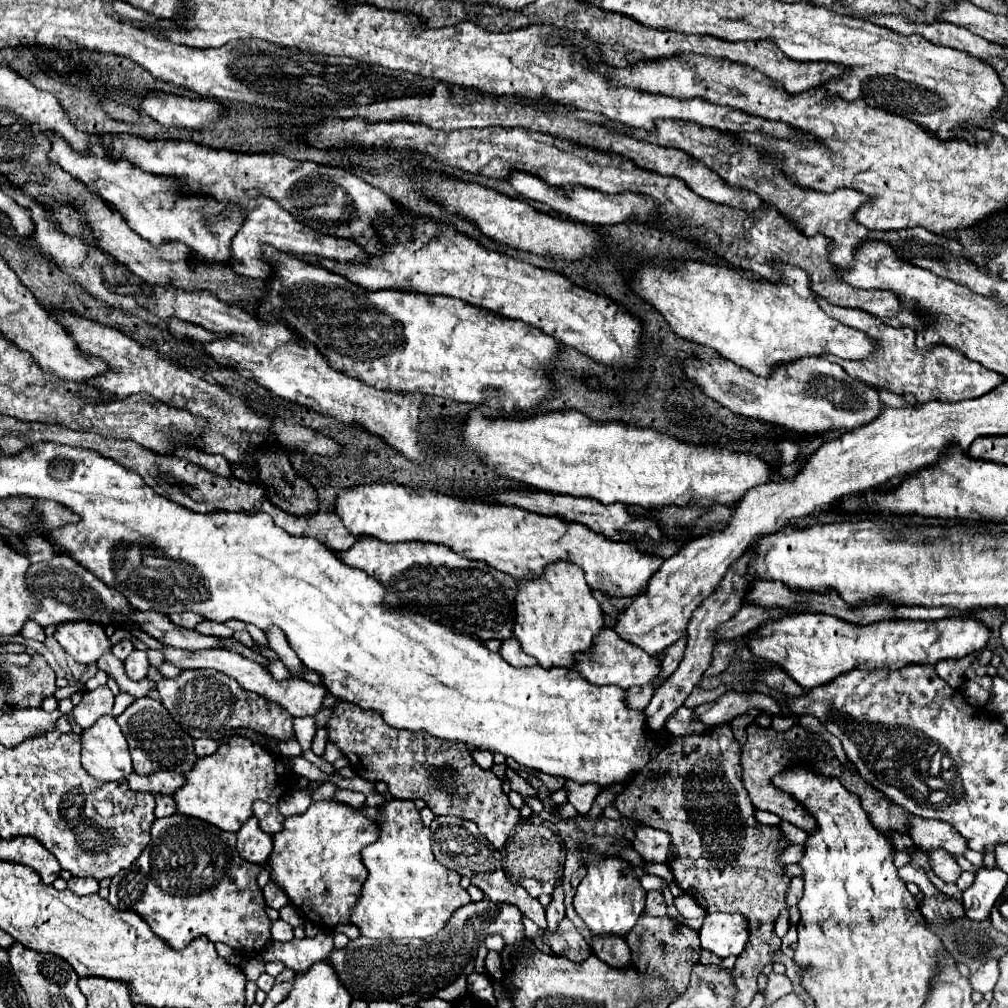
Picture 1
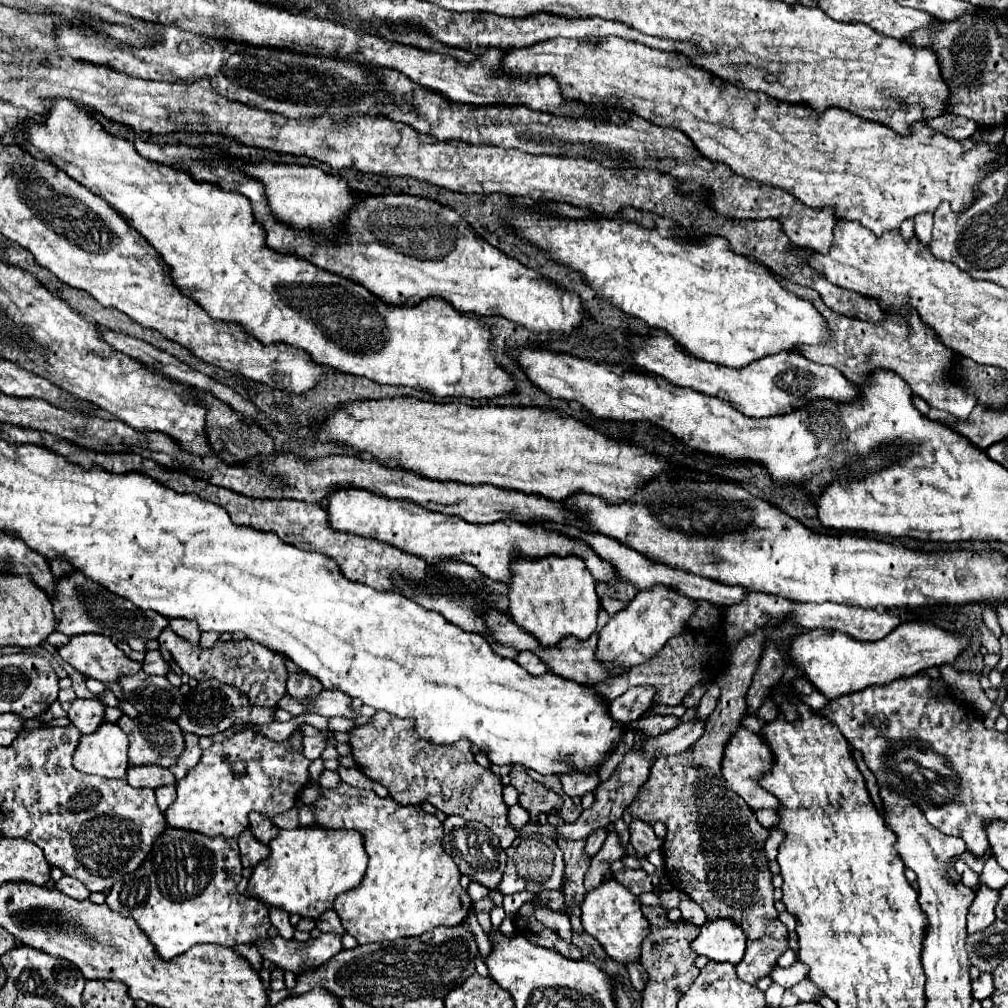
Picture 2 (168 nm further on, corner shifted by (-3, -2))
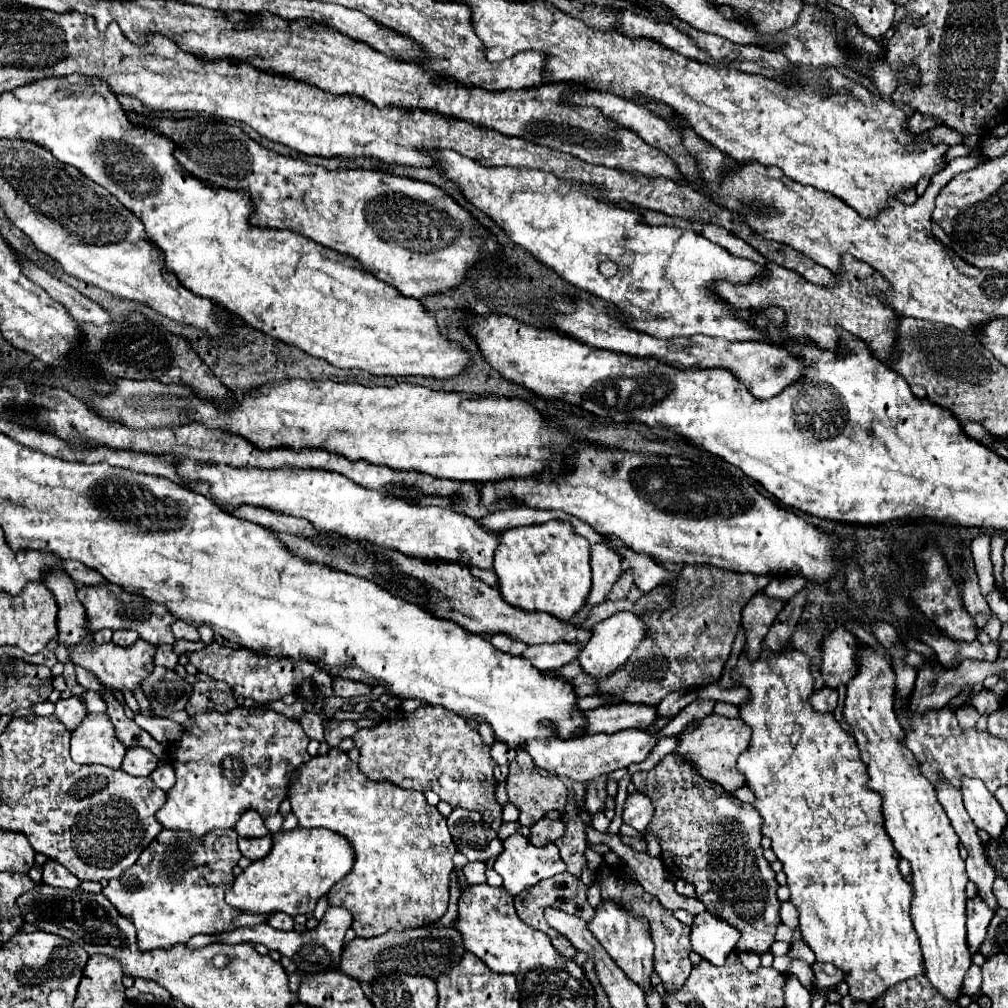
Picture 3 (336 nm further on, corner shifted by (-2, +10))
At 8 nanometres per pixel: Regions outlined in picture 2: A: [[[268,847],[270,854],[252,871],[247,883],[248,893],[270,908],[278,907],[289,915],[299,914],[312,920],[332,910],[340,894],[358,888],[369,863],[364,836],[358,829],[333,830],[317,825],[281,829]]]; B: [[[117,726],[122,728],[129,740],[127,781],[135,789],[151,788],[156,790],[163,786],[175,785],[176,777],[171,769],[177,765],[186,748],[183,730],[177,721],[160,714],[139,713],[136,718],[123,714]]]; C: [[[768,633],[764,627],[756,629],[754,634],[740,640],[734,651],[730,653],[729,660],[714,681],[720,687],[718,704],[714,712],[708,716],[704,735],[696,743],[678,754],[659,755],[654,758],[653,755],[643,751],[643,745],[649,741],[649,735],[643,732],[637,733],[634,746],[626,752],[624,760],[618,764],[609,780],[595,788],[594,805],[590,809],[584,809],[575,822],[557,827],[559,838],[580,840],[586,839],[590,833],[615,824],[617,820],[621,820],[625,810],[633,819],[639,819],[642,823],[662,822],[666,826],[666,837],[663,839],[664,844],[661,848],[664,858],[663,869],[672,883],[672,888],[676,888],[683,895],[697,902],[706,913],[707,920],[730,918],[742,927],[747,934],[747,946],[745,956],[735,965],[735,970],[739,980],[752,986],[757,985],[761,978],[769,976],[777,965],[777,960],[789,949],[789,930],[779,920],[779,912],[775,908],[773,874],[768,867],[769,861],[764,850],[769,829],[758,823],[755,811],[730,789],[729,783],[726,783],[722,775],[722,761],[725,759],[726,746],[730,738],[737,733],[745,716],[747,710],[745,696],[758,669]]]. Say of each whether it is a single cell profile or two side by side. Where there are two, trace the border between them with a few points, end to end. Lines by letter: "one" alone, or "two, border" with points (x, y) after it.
A: one
B: two, border (129, 767), (155, 764), (170, 769)
C: two, border (654, 758), (649, 767), (647, 778), (633, 797), (628, 809)

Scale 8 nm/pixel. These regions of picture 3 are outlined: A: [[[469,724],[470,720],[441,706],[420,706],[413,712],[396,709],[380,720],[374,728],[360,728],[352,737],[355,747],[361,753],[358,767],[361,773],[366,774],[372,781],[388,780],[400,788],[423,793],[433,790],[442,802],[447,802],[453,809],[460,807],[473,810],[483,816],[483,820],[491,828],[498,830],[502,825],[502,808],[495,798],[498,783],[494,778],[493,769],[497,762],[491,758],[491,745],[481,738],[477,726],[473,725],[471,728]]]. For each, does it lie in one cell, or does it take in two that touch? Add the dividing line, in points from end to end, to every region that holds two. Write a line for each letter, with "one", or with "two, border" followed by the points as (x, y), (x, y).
A: one

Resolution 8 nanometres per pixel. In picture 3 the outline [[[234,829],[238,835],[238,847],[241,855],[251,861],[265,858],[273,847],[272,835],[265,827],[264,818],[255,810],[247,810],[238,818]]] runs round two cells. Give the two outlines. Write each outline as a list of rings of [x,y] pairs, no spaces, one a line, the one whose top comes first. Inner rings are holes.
[[[247,810],[238,818],[234,829],[240,838],[261,838],[267,836],[269,829],[265,827],[264,818],[255,810]]]
[[[267,834],[261,838],[240,838],[238,837],[238,847],[241,855],[251,861],[265,858],[273,847],[272,835]]]

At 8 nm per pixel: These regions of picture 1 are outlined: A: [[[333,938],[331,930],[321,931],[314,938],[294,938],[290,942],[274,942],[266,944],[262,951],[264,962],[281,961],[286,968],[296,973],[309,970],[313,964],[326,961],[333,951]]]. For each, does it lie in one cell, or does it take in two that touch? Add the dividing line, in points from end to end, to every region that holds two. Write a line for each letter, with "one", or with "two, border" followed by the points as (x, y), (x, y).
A: one

